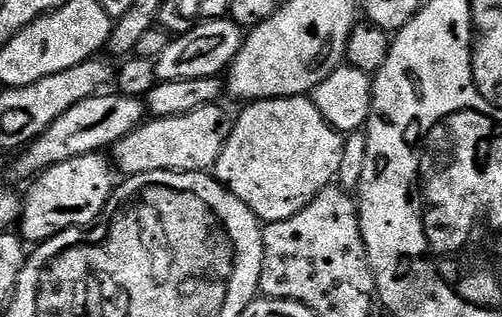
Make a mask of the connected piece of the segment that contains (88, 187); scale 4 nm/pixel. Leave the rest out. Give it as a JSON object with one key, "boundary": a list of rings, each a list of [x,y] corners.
{"boundary":[[[90,152],[84,156],[69,158],[69,162],[44,168],[30,181],[31,189],[27,196],[25,192],[22,197],[23,215],[17,221],[17,228],[20,228],[18,231],[28,245],[38,246],[65,230],[85,228],[98,220],[111,193],[117,187],[112,161],[105,157],[106,155],[98,152]]]}

